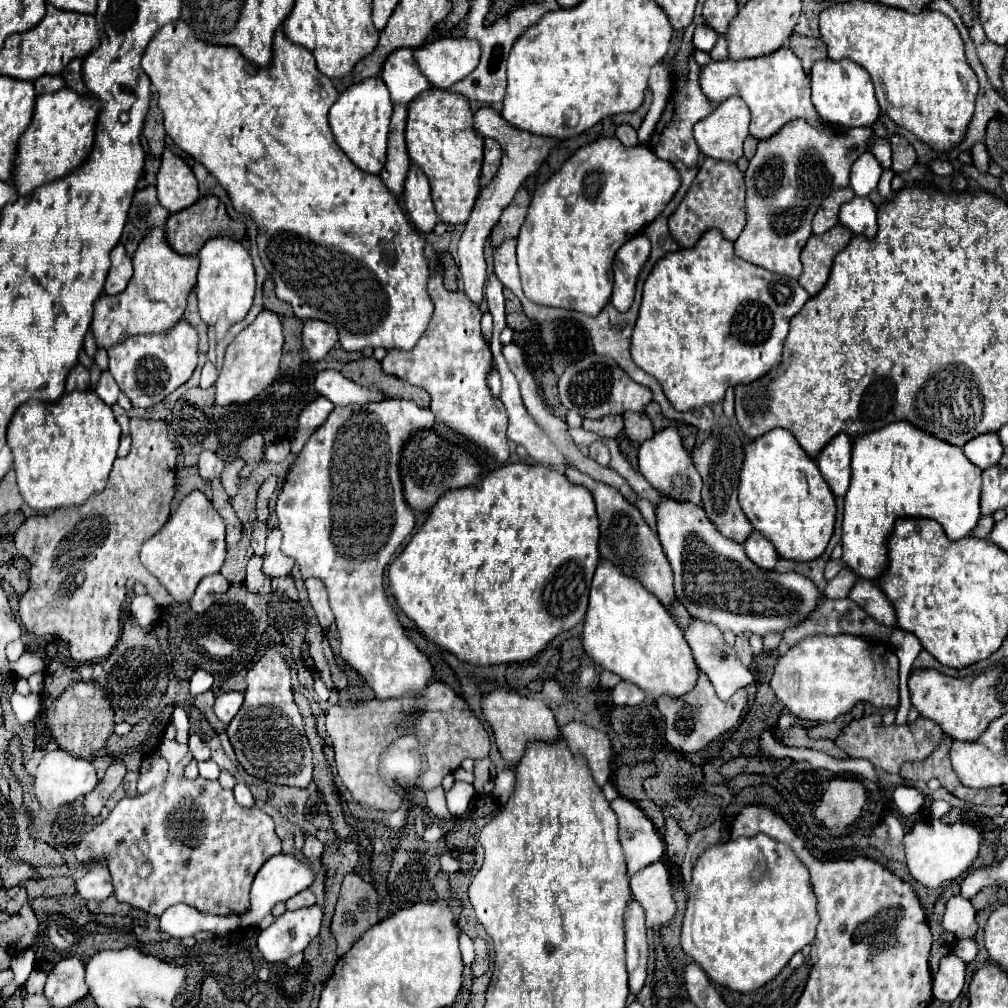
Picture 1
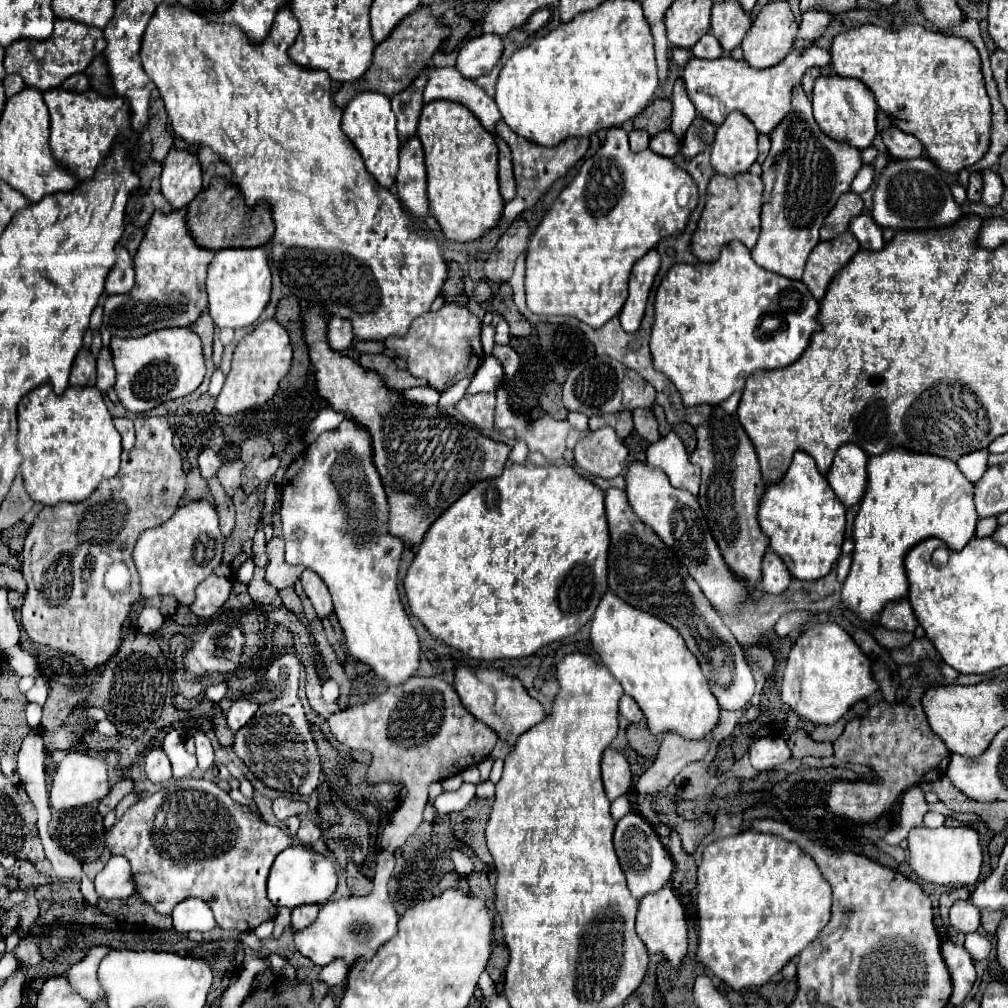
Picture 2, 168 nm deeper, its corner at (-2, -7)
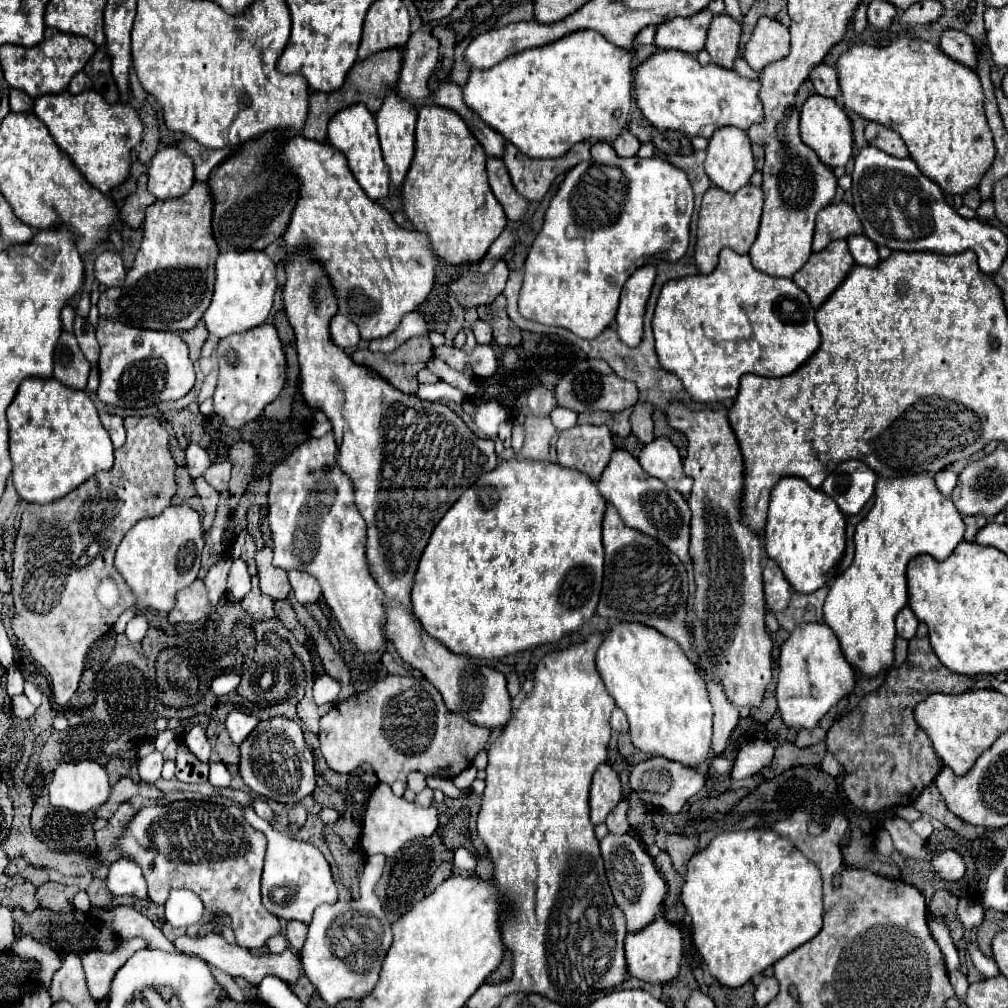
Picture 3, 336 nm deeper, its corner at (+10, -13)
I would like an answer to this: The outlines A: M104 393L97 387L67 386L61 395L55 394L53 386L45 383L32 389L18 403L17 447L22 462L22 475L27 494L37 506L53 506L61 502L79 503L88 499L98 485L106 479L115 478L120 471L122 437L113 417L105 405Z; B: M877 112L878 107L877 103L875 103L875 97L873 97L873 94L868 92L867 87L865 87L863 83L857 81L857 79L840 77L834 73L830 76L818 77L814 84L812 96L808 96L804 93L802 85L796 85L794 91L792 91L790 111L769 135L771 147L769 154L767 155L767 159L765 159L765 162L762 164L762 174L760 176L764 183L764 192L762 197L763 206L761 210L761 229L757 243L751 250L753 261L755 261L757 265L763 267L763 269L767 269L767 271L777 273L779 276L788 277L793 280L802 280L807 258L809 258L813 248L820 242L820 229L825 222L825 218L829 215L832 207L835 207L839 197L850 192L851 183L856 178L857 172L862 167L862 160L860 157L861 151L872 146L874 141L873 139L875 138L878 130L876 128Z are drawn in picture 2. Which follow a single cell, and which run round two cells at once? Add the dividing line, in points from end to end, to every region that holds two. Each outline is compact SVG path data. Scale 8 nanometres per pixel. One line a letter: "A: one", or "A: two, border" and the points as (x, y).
A: one
B: two, border (810, 96), (812, 115), (818, 126), (831, 138), (839, 142), (845, 141), (860, 152)

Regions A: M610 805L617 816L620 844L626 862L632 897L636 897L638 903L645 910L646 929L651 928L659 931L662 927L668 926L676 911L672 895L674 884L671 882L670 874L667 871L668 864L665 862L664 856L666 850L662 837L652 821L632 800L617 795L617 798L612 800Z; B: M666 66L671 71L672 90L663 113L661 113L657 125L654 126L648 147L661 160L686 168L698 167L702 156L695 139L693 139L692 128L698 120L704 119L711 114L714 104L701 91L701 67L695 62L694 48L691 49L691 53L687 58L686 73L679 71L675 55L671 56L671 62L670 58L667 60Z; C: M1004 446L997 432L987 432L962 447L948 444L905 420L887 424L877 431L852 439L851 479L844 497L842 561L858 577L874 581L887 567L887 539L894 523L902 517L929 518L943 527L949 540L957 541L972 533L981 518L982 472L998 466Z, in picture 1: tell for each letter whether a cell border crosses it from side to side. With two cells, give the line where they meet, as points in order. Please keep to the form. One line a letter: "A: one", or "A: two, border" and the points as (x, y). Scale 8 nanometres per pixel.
A: two, border (664, 860), (644, 865), (629, 877)
B: one
C: two, border (962, 447), (961, 451), (982, 470)

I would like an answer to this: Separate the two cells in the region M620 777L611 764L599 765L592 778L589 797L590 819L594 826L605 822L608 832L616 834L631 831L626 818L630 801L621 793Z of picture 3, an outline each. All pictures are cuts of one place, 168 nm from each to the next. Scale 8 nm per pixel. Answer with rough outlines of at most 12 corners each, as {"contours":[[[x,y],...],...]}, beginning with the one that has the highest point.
{"contours":[[[607,762],[595,770],[589,797],[594,826],[624,799]],[[628,798],[621,799],[606,818],[608,832],[630,832]]]}

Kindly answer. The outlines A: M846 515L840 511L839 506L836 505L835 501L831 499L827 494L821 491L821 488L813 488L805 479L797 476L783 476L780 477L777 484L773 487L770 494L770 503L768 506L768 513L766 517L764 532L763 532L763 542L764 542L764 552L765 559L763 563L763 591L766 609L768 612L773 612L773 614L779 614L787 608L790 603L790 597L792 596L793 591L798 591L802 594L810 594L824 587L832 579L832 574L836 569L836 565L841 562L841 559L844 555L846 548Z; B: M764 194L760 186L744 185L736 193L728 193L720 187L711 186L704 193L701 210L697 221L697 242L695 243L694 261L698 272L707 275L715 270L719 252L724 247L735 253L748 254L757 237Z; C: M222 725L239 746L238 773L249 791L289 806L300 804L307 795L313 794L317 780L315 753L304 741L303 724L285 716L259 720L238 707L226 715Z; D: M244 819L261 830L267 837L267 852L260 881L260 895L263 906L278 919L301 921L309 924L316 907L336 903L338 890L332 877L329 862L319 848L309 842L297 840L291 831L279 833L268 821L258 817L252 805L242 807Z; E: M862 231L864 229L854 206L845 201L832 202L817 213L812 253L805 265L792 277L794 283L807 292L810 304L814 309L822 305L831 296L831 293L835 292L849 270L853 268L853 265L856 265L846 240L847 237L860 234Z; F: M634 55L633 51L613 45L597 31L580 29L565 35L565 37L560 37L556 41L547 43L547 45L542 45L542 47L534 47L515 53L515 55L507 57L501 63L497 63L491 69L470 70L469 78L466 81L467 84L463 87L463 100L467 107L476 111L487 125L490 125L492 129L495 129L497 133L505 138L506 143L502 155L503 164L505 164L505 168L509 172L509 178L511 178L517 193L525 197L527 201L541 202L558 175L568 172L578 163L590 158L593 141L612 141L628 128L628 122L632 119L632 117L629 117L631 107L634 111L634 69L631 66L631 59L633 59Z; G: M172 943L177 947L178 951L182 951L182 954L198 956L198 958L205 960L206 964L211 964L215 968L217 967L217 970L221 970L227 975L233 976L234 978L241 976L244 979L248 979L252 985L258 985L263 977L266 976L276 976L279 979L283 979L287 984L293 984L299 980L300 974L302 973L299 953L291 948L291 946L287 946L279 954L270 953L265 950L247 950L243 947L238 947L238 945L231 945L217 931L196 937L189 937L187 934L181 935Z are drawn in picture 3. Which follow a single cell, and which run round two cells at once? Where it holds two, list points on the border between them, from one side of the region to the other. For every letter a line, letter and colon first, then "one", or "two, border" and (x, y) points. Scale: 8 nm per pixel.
A: two, border (767, 558), (769, 557), (779, 567), (793, 590)
B: one
C: two, border (259, 720), (249, 733), (239, 745)
D: one
E: two, border (846, 239), (832, 240), (820, 250), (812, 252)
F: two, border (506, 141), (509, 140), (521, 152), (535, 158), (560, 156), (580, 140), (592, 141)
G: one

